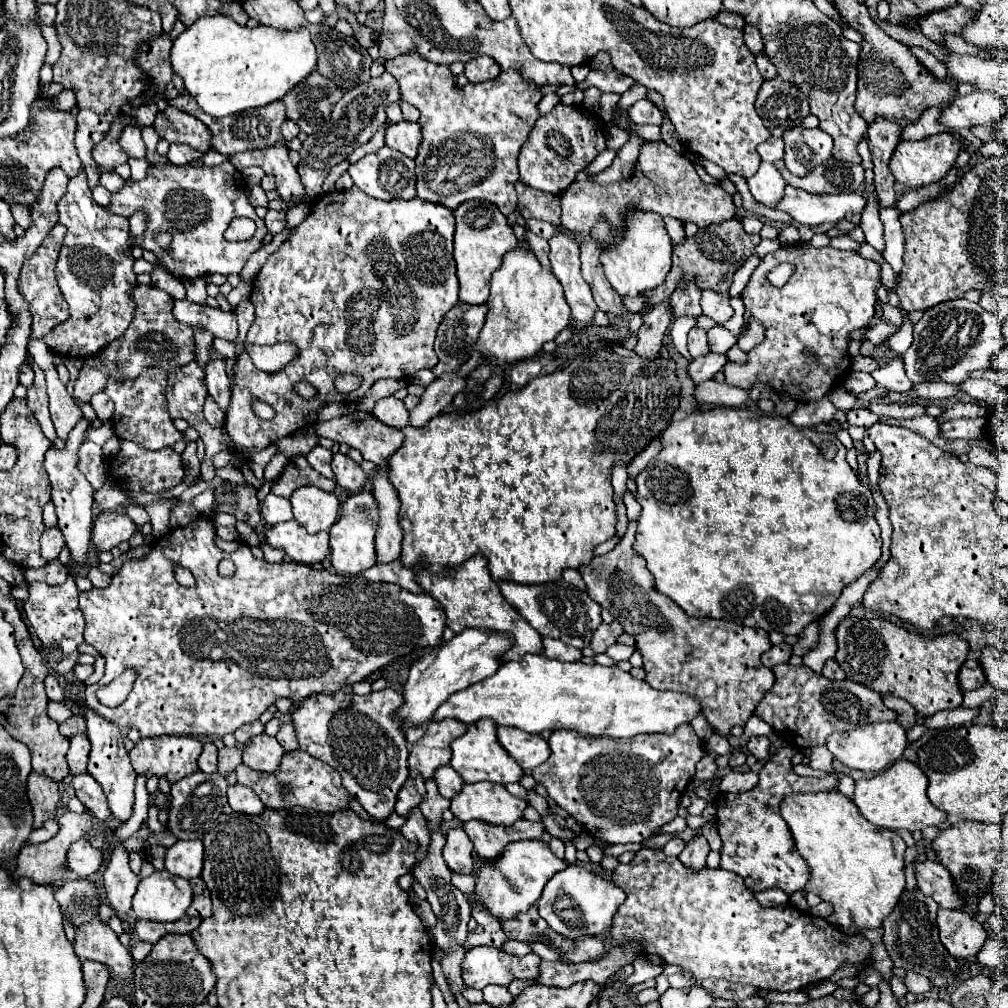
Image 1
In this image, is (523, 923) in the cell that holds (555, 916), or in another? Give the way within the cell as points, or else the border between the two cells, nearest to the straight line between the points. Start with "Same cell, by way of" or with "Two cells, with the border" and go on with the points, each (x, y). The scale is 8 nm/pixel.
Two cells, with the border (537, 904), (540, 916), (544, 918), (552, 930), (555, 930), (563, 937), (573, 939)

